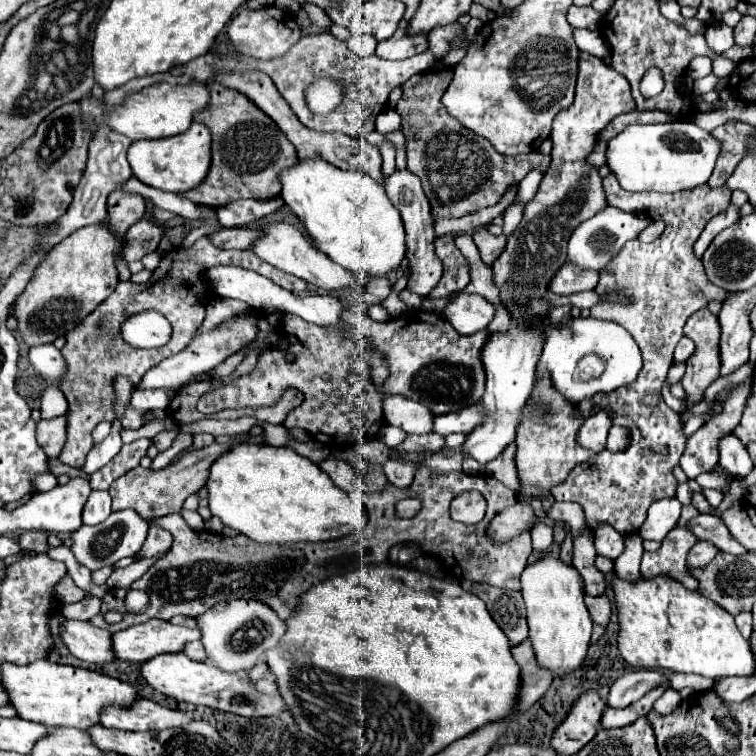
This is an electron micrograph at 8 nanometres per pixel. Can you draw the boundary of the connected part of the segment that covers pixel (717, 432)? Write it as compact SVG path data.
M751 381L739 383L737 389L729 395L727 403L724 403L723 411L714 415L697 433L691 435L679 463L689 479L695 479L703 471L715 469L715 465L719 463L717 455L719 439L725 437L727 431L733 431L737 427L749 393L751 393Z

